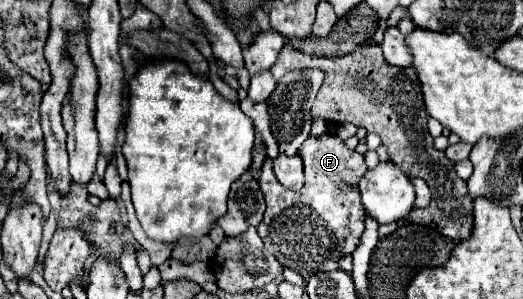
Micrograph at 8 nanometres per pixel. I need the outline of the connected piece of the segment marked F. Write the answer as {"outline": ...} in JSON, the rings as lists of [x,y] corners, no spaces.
{"outline":[[[330,134],[308,138],[298,154],[304,160],[306,174],[306,182],[300,192],[286,190],[282,184],[278,184],[272,170],[272,158],[266,158],[260,172],[260,188],[268,208],[262,224],[258,226],[258,234],[268,252],[274,254],[282,266],[308,280],[318,272],[338,270],[338,260],[358,248],[366,220],[358,180],[368,168],[364,156],[360,156],[356,150],[348,150],[338,136]]]}

